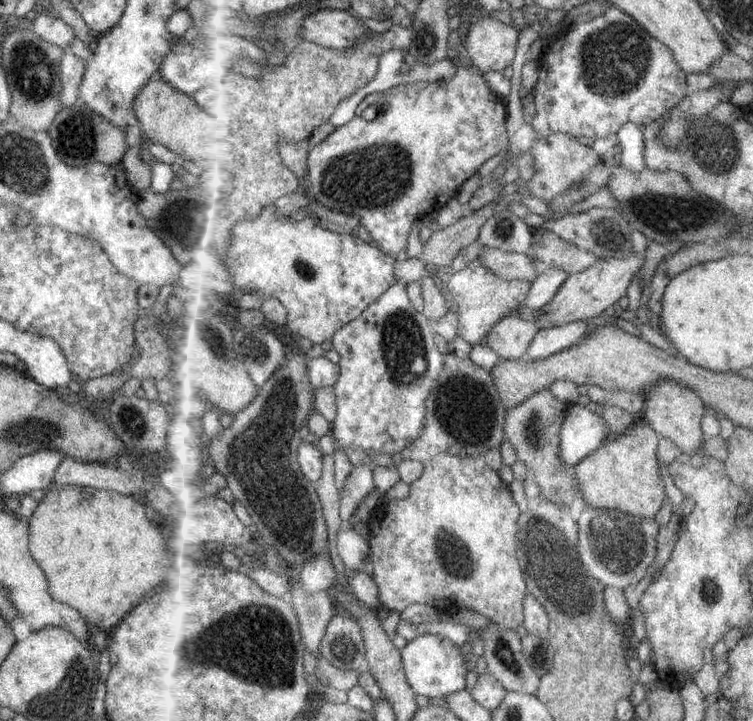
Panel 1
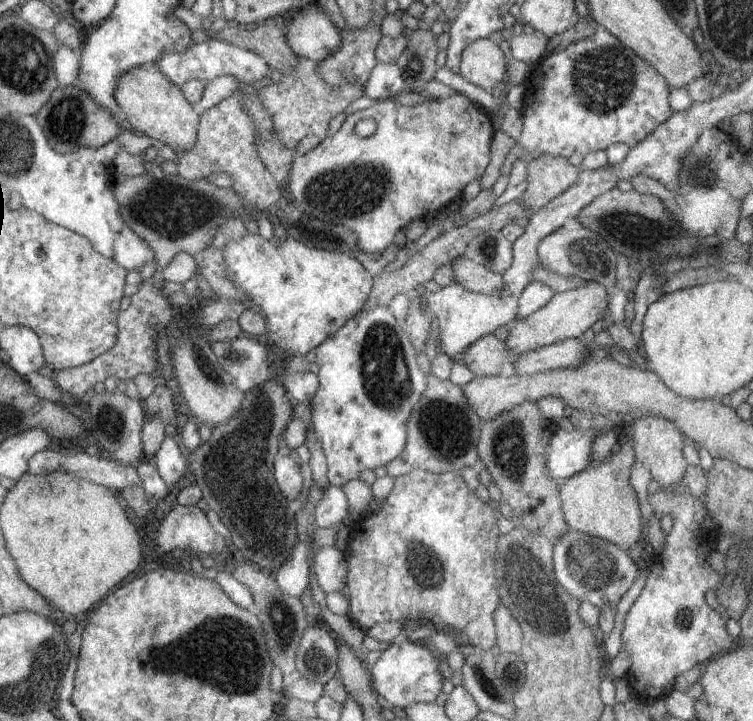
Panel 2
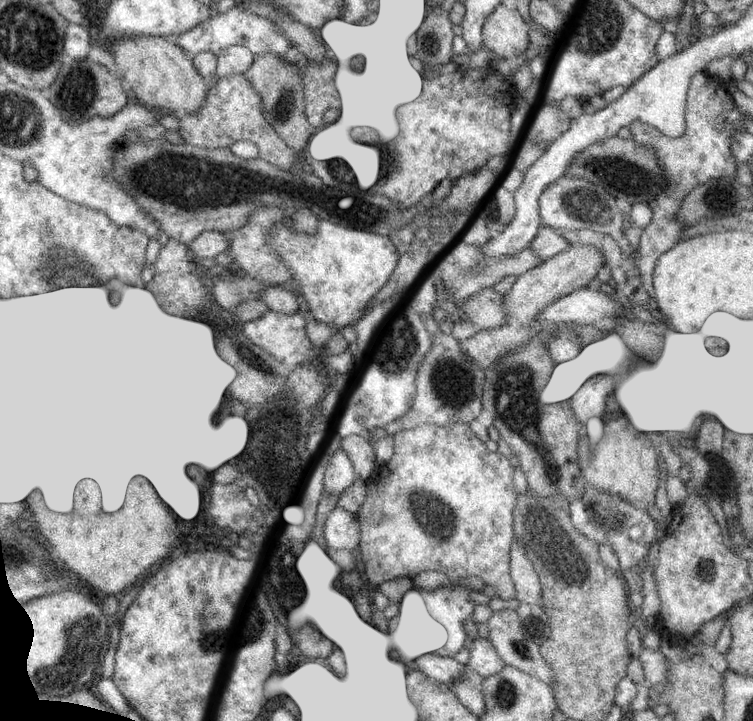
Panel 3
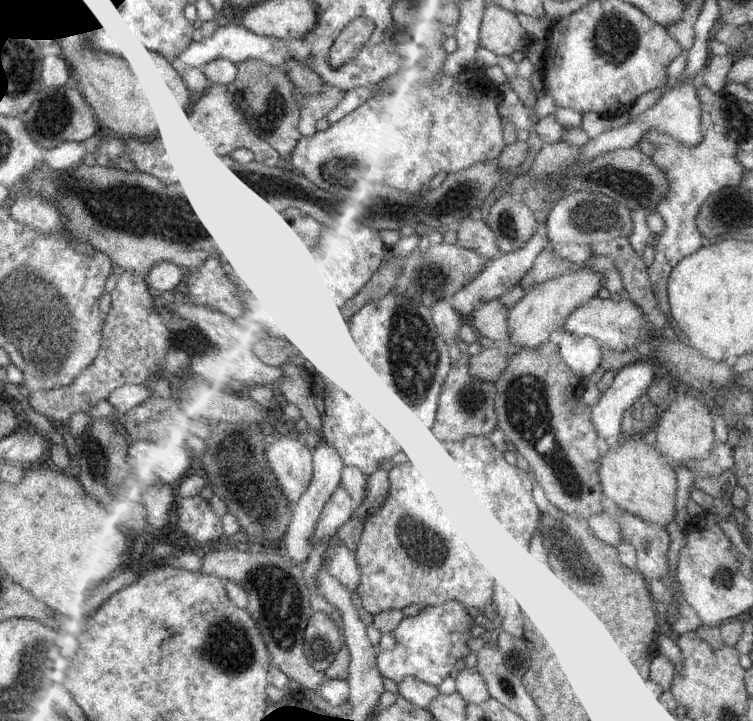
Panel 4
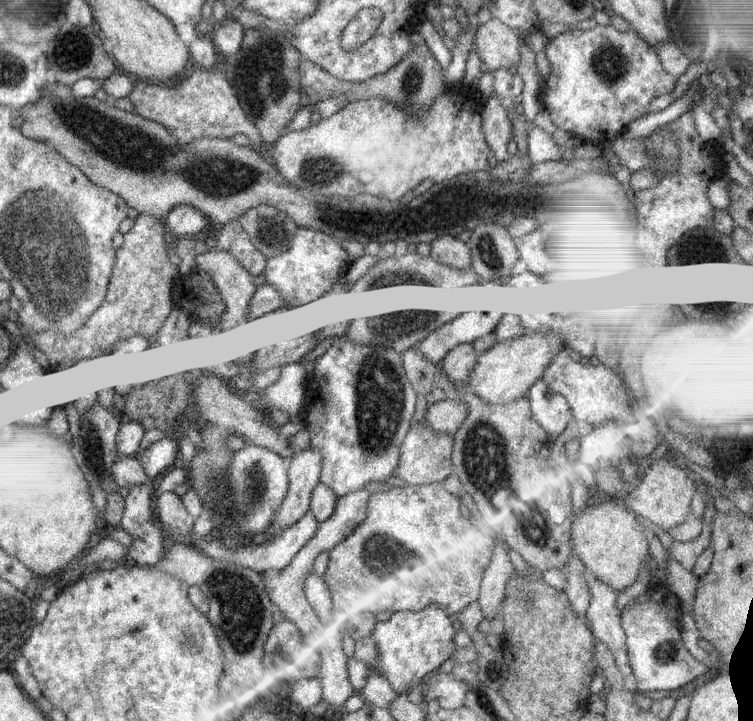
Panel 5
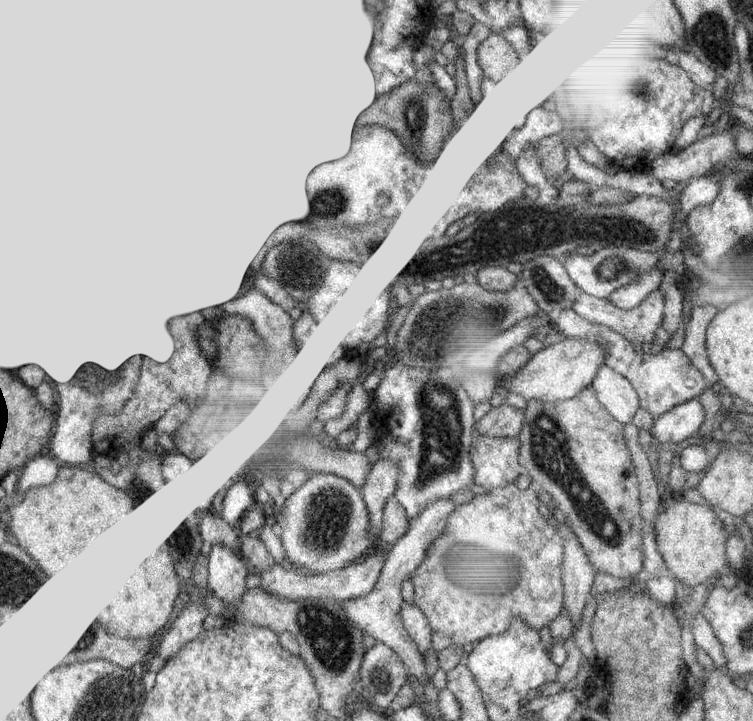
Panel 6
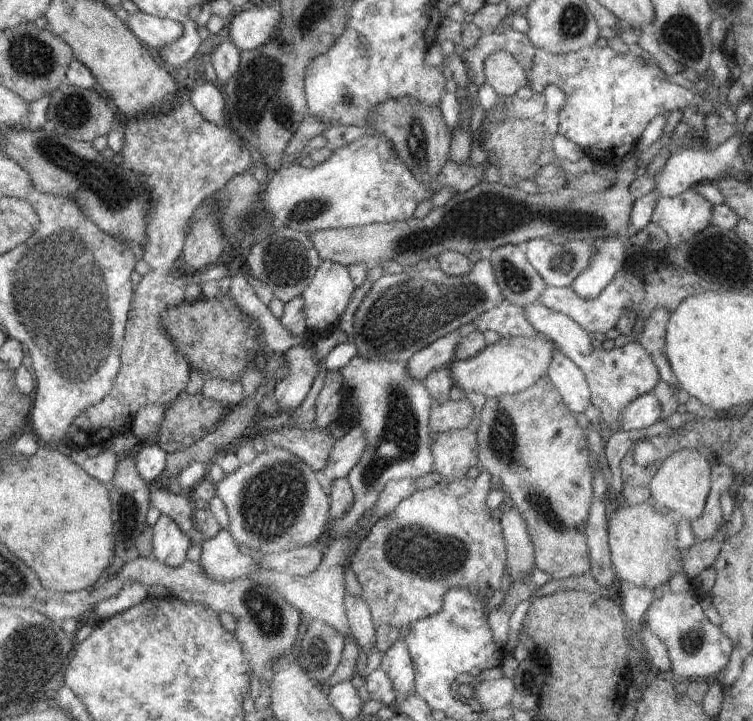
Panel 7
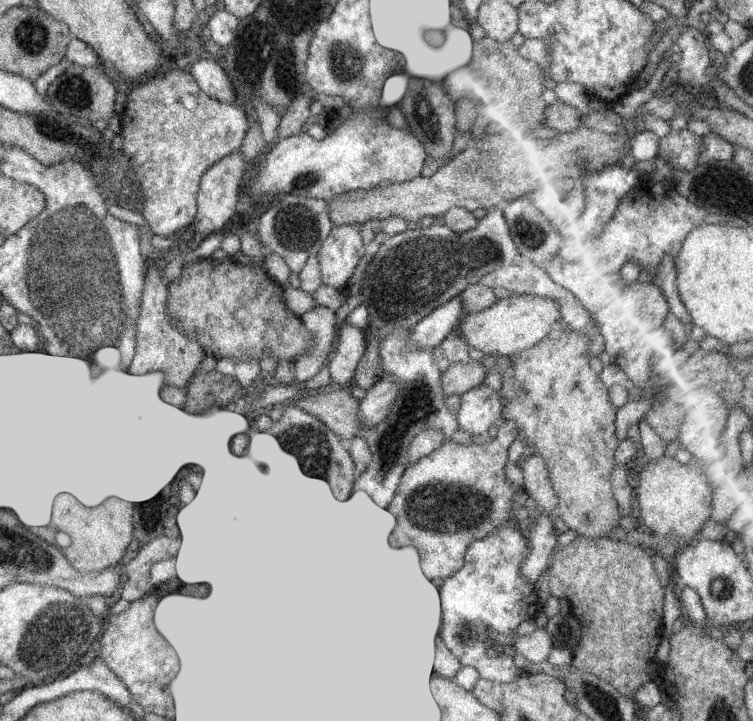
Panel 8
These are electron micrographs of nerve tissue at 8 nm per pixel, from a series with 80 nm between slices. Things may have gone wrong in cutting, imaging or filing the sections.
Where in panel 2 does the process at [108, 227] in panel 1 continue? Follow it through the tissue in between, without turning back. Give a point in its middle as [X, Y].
[73, 189]

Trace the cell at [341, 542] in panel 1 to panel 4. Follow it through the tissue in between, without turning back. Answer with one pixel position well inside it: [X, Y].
[341, 563]

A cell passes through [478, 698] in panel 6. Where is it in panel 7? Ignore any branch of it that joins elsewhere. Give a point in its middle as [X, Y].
[397, 662]

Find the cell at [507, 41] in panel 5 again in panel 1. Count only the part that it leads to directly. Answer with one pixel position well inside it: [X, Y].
[491, 46]

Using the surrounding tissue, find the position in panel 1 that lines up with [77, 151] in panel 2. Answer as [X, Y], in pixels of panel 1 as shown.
[92, 161]

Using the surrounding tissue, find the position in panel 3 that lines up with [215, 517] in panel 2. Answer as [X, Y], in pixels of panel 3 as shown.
[253, 495]

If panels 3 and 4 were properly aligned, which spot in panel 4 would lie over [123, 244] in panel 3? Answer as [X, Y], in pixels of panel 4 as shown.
[83, 278]

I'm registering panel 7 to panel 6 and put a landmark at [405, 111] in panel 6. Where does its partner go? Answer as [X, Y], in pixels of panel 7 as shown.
[404, 117]

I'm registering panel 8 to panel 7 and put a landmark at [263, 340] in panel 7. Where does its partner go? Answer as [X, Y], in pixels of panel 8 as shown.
[276, 307]

